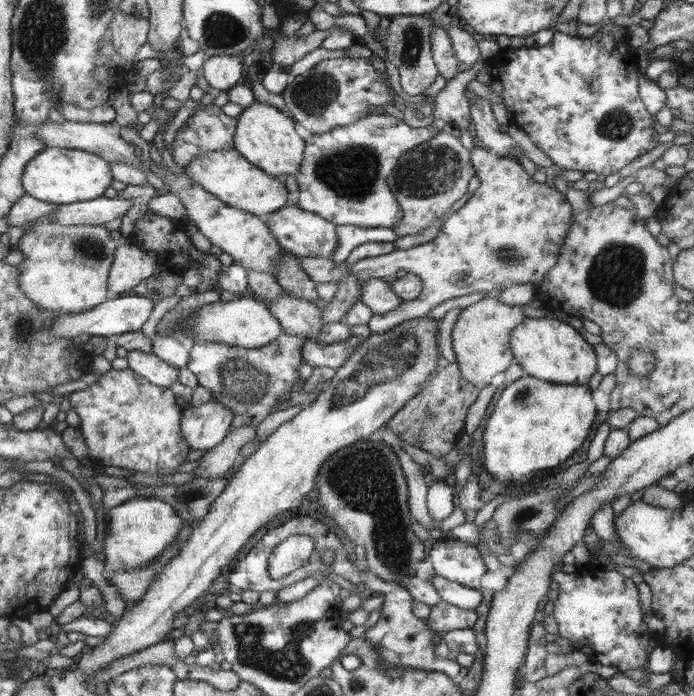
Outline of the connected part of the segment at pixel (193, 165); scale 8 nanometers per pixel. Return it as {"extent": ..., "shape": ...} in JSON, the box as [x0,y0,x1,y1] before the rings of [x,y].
{"extent":[184,148,288,217],"shape":[[[235,148],[218,150],[218,152],[202,152],[200,156],[188,162],[184,172],[194,183],[207,189],[224,203],[232,205],[232,208],[244,209],[259,217],[280,211],[280,208],[287,206],[288,188],[285,183],[250,163]]]}

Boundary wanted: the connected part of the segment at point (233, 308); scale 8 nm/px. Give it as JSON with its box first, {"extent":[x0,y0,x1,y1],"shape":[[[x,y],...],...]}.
{"extent":[176,297,283,348],"shape":[[[241,297],[230,302],[218,302],[200,308],[194,314],[190,314],[176,333],[186,336],[194,342],[224,343],[244,348],[260,348],[268,346],[273,340],[279,338],[283,332],[283,325],[279,319],[267,308],[267,302],[258,298]]]}

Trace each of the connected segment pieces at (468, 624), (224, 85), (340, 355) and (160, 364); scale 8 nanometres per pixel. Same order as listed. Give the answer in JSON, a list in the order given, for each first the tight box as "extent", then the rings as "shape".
[{"extent":[428,601,478,634],"shape":[[[440,601],[431,606],[428,618],[428,628],[443,634],[450,630],[473,628],[478,620],[476,609],[461,609],[446,601]]]},{"extent":[203,56,244,91],"shape":[[[209,56],[203,62],[203,76],[210,87],[227,91],[244,76],[241,56]]]},{"extent":[300,335,364,370],"shape":[[[352,335],[350,339],[334,344],[320,344],[315,340],[304,339],[304,344],[300,348],[303,363],[314,368],[330,367],[336,370],[345,364],[364,340],[360,335]]]},{"extent":[126,350,179,388],"shape":[[[129,350],[126,360],[128,360],[129,370],[138,373],[152,384],[168,388],[179,381],[179,370],[156,357],[154,353]]]}]

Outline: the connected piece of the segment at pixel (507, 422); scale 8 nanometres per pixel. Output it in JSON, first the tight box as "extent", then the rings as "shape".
{"extent":[482,375,596,485],"shape":[[[529,375],[524,376],[504,389],[486,420],[486,427],[482,433],[483,467],[494,480],[500,480],[503,485],[528,482],[540,472],[552,470],[562,462],[566,462],[588,438],[594,420],[596,420],[596,408],[586,384],[582,386],[554,384]]]}

